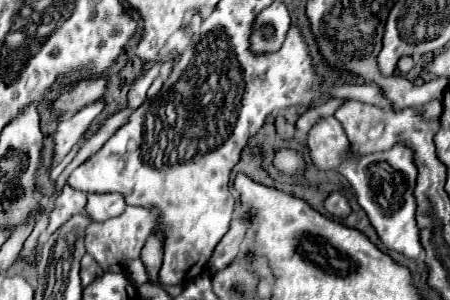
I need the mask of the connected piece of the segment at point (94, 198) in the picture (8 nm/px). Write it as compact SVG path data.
M109 192L109 194L89 194L85 212L93 220L107 220L111 216L119 216L119 212L125 210L125 198L119 192Z

